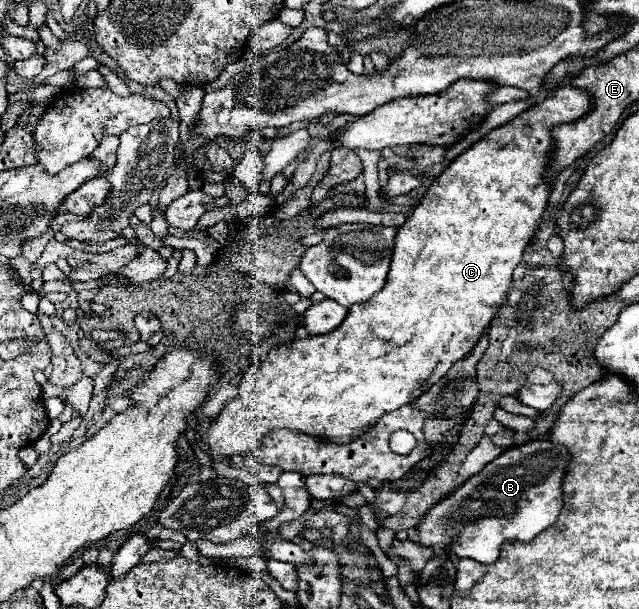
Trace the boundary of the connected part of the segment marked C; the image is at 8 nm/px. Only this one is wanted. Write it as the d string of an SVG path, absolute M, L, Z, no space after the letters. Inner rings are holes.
M571 84L559 86L541 104L527 108L459 154L427 188L413 214L399 228L385 288L369 302L353 304L341 326L333 332L295 338L287 342L285 348L277 346L255 372L245 372L237 398L223 406L213 426L203 434L211 456L229 458L255 450L259 440L275 428L291 428L333 444L349 444L375 426L387 412L419 398L427 388L437 384L457 360L467 358L503 306L513 282L513 270L523 260L523 252L549 202L551 184L543 176L553 148L551 130L557 124L579 120L579 116L591 112L591 106L593 100L587 90Z

